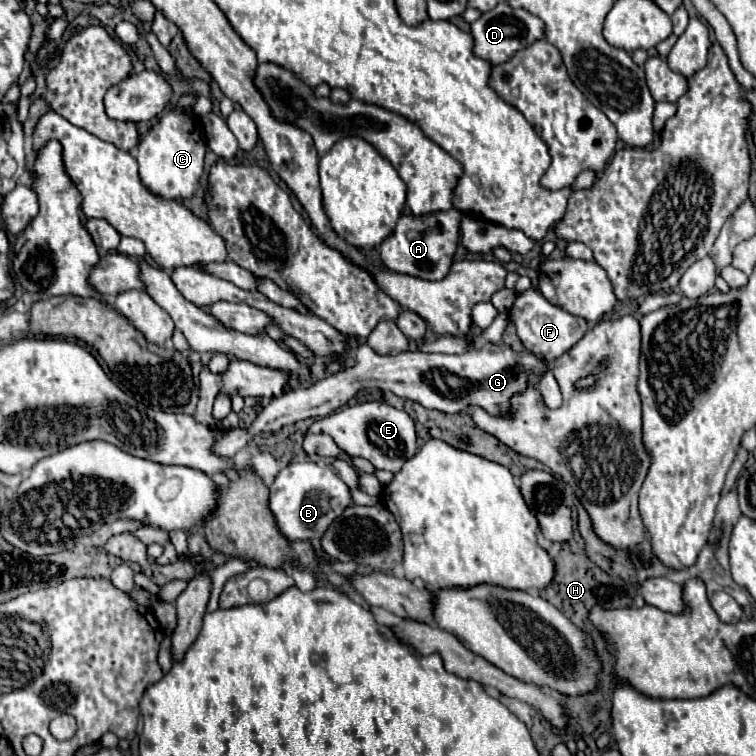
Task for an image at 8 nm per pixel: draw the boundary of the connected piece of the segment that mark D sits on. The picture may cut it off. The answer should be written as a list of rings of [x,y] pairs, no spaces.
[[[500,2],[494,10],[484,12],[476,22],[470,24],[470,34],[474,38],[474,56],[490,62],[490,64],[502,64],[506,62],[516,50],[526,48],[534,44],[536,40],[544,38],[544,24],[536,16],[532,16],[526,10],[514,10],[506,2]]]

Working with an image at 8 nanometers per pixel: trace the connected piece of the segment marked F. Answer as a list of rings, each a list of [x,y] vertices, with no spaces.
[[[528,288],[526,292],[518,294],[508,316],[510,316],[510,322],[516,326],[516,334],[520,336],[524,348],[538,356],[544,356],[548,360],[556,360],[558,356],[568,352],[588,330],[588,324],[584,318],[574,316],[574,314],[566,312],[564,308],[552,304],[536,288]]]

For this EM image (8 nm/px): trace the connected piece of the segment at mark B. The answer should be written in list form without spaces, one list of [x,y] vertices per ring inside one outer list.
[[[292,462],[276,476],[270,486],[270,510],[276,516],[280,532],[288,540],[322,538],[326,528],[350,506],[350,490],[330,466],[318,466],[314,462]]]

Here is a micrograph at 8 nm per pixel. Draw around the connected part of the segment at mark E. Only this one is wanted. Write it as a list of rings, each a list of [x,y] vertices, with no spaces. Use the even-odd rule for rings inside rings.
[[[362,402],[354,406],[342,406],[334,414],[312,422],[308,426],[308,434],[328,434],[350,458],[366,458],[368,462],[372,462],[374,468],[388,472],[398,472],[402,464],[418,450],[412,418],[404,410],[398,410],[386,402]]]

